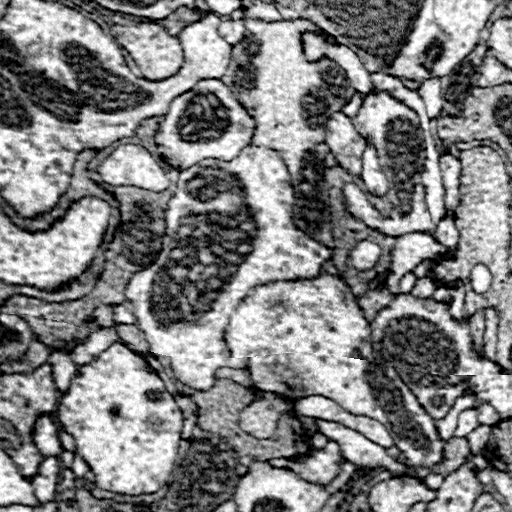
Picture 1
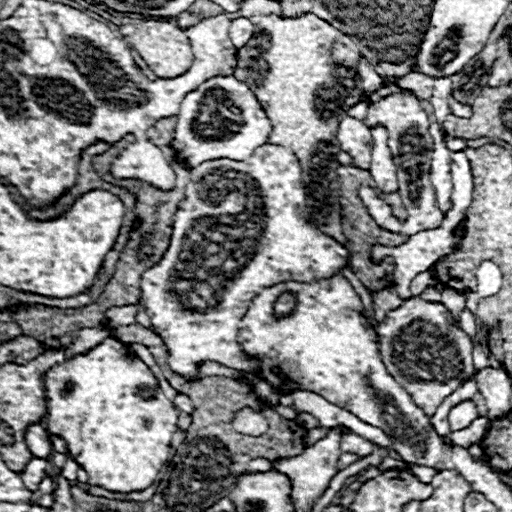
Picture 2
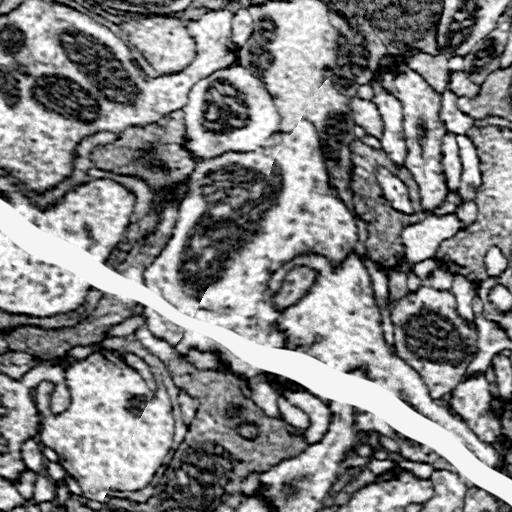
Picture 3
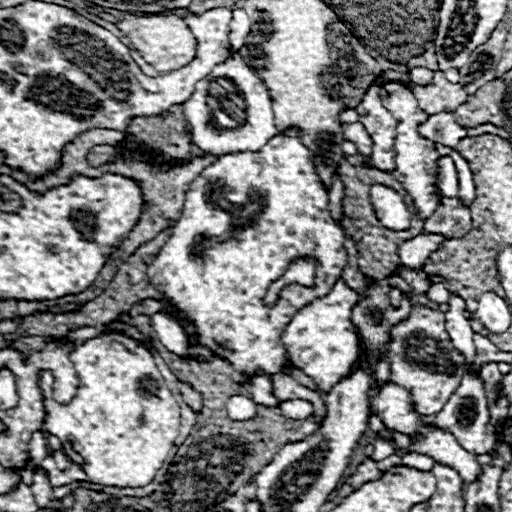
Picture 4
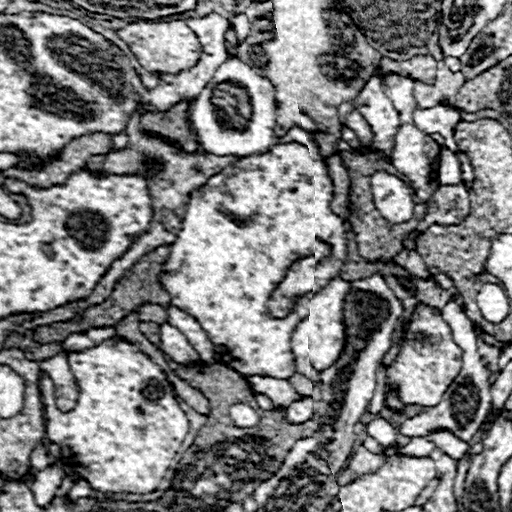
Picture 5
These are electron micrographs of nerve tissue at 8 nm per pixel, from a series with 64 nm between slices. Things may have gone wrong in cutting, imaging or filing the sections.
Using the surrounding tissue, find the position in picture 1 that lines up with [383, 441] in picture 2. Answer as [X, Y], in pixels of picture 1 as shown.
[392, 442]

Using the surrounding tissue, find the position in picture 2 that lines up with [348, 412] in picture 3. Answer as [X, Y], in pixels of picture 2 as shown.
[351, 408]

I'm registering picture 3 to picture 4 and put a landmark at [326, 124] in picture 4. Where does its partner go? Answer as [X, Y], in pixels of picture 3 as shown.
[338, 102]

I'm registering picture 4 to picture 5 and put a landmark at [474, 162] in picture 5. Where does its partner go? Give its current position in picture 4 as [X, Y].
[476, 171]

